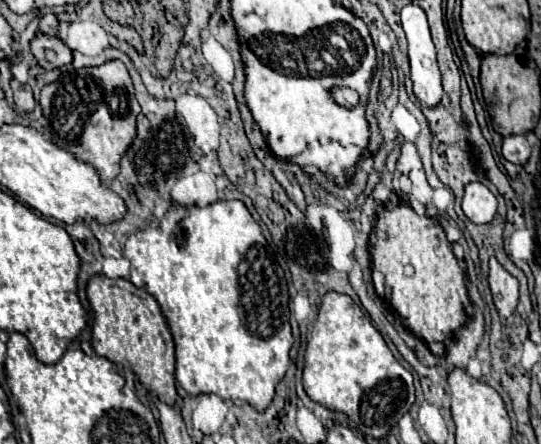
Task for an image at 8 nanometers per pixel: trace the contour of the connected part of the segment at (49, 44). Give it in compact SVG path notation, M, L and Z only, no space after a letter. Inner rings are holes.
M37 34L31 40L31 52L37 58L39 66L45 70L53 70L53 68L71 64L73 60L69 46L61 42L57 36L47 36L47 34Z

